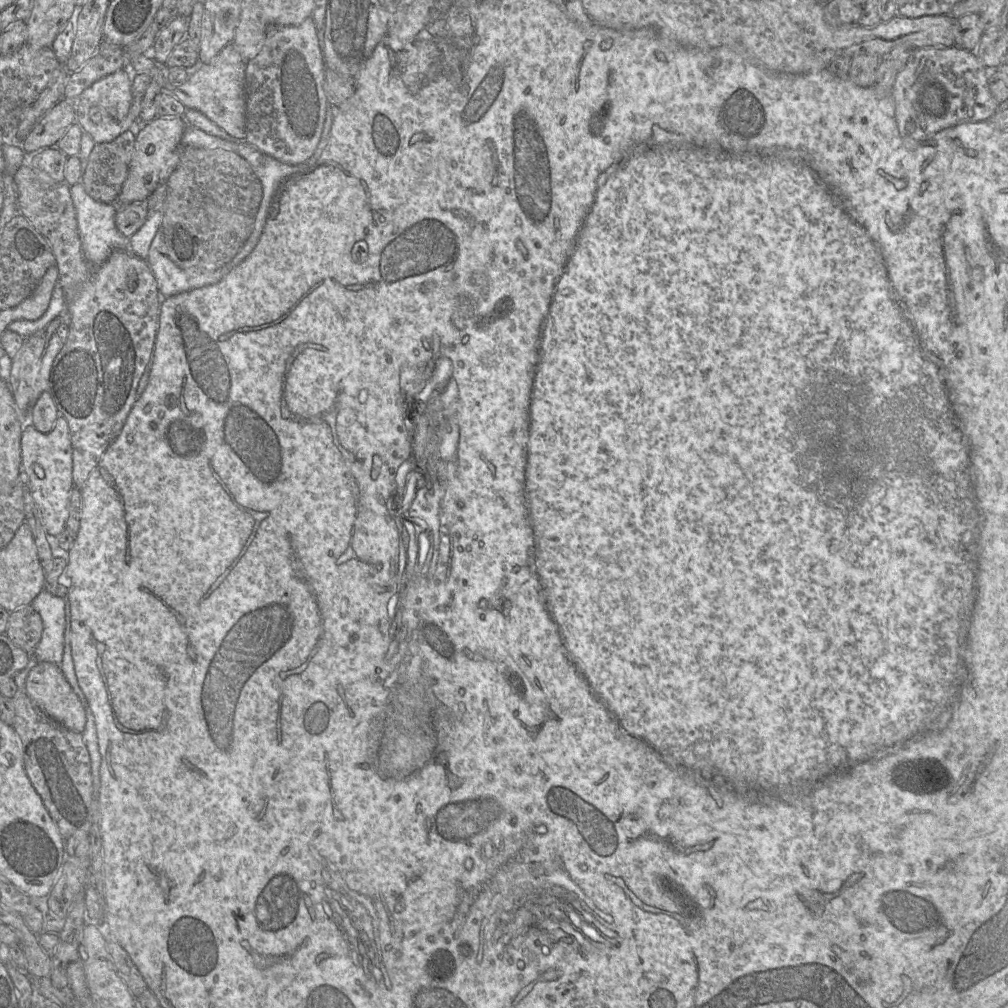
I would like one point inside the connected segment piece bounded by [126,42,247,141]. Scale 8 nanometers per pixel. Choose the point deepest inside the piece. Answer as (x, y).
(217, 89)

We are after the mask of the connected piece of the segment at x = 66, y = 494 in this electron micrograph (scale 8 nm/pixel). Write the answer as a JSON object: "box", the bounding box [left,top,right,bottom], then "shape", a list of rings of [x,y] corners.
{"box":[21,416,73,536],"shape":[[[58,416],[52,431],[41,433],[33,425],[22,429],[21,477],[39,506],[41,519],[48,534],[58,536],[69,517],[69,499],[73,483],[73,456],[69,427],[66,419]]]}

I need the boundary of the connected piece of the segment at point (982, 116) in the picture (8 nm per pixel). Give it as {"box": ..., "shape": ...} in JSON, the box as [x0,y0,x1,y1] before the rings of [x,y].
{"box":[892,47,999,146],"shape":[[[922,47],[915,49],[905,67],[897,74],[892,90],[895,117],[899,133],[907,146],[917,146],[935,134],[966,123],[990,120],[999,108],[988,86],[989,70],[974,51],[952,47]]]}

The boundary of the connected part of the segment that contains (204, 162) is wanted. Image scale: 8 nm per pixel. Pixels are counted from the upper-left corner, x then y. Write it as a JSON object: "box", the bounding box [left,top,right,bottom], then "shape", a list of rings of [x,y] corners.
{"box":[161,147,262,271],"shape":[[[185,147],[180,161],[169,176],[161,229],[163,230],[166,255],[181,269],[215,271],[233,260],[243,243],[235,234],[224,230],[207,212],[207,205],[215,203],[222,209],[255,218],[262,200],[262,184],[247,160],[233,151]]]}

